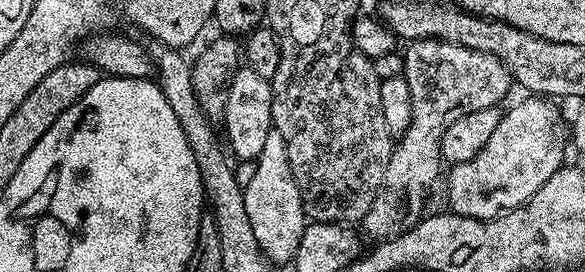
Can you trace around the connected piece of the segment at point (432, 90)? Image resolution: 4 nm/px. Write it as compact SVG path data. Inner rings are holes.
M437 38L418 39L408 42L406 47L401 77L409 85L411 124L392 146L385 177L381 177L381 189L377 189L369 213L361 220L362 230L365 235L367 230L371 241L392 239L419 222L424 214L427 186L438 177L441 168L439 146L445 129L449 129L457 117L477 113L477 109L499 107L507 90L513 87L512 74L497 55L475 52Z

